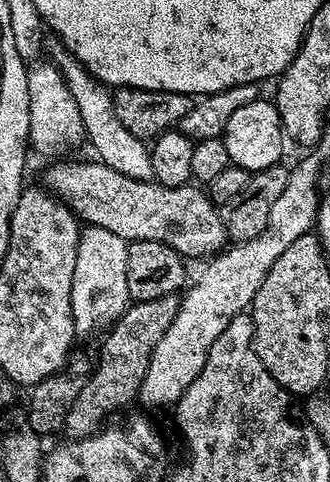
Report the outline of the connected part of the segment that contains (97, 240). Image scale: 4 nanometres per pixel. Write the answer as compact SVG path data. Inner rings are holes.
M91 226L80 229L74 258L74 282L70 290L72 321L77 333L96 332L119 320L130 301L126 290L126 254L129 241ZM104 324L104 325L103 325Z

